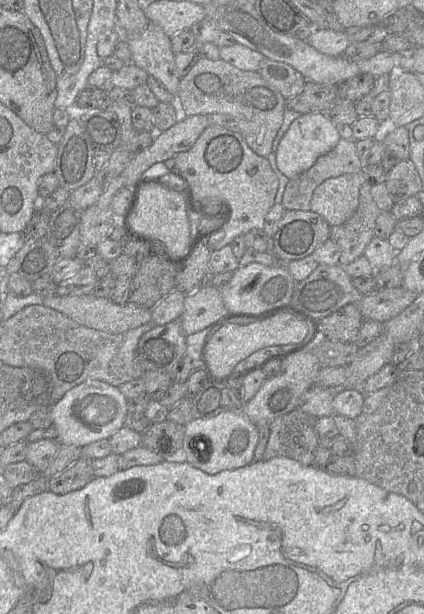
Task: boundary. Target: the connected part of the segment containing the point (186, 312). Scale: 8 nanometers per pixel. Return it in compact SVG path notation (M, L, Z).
M205 285L190 294L185 294L180 324L186 335L200 332L216 319L226 314L221 290Z

